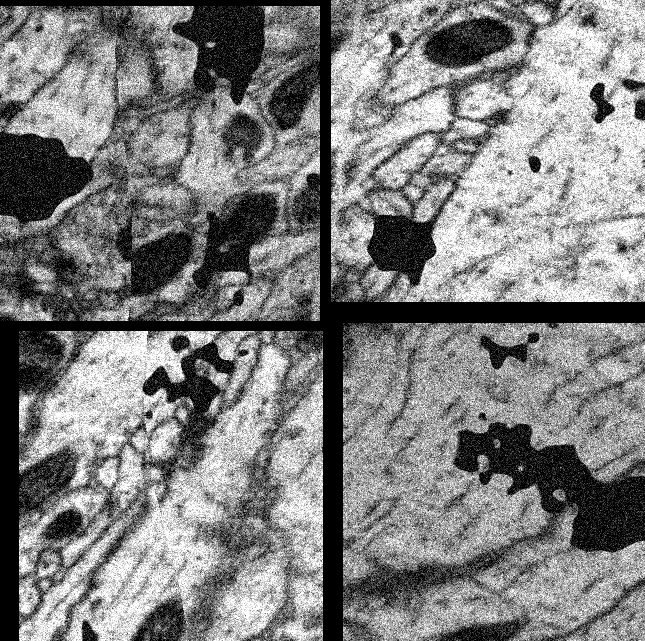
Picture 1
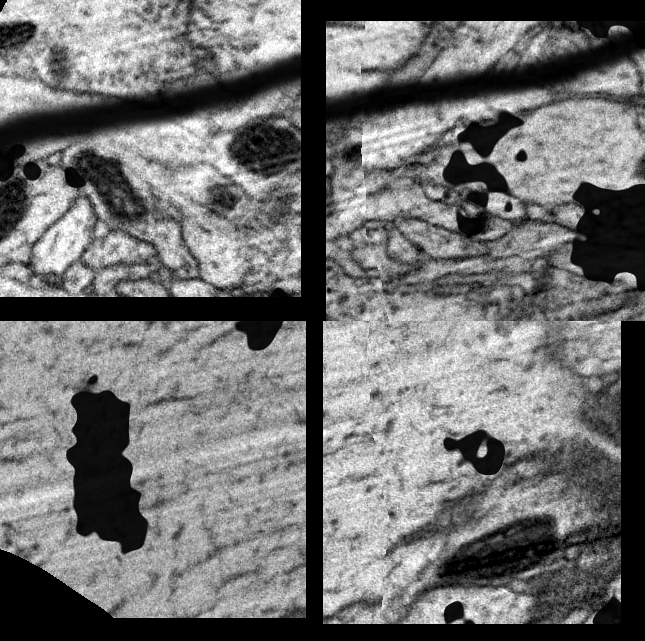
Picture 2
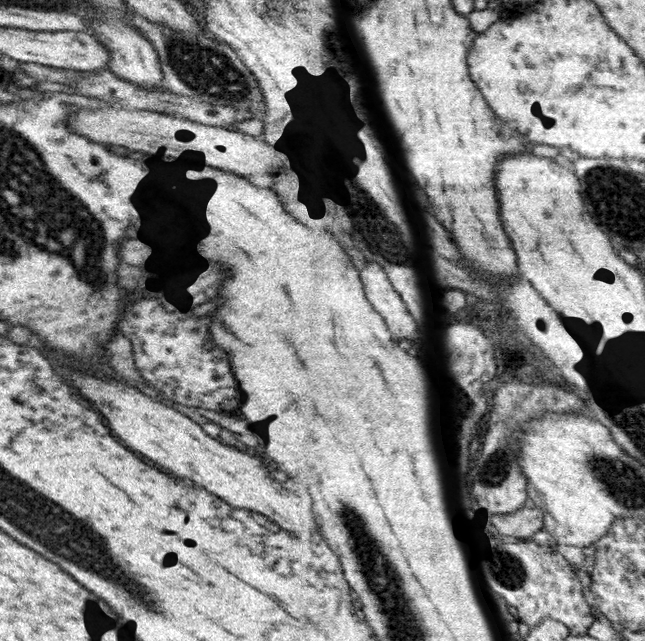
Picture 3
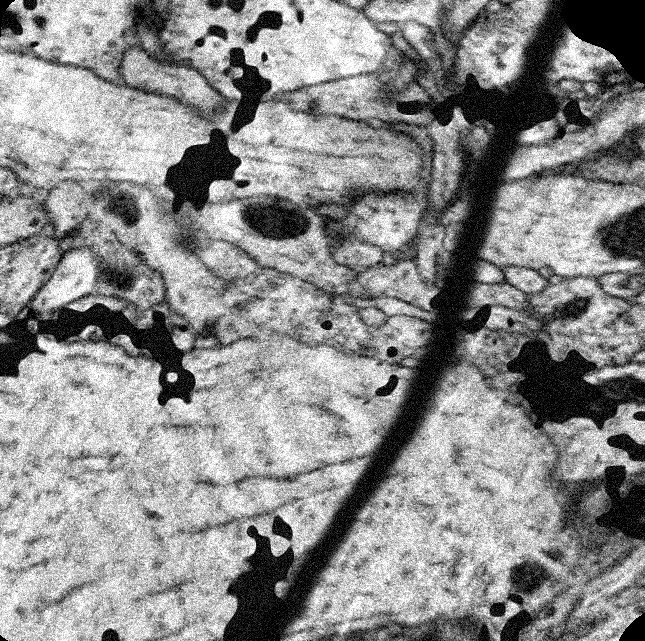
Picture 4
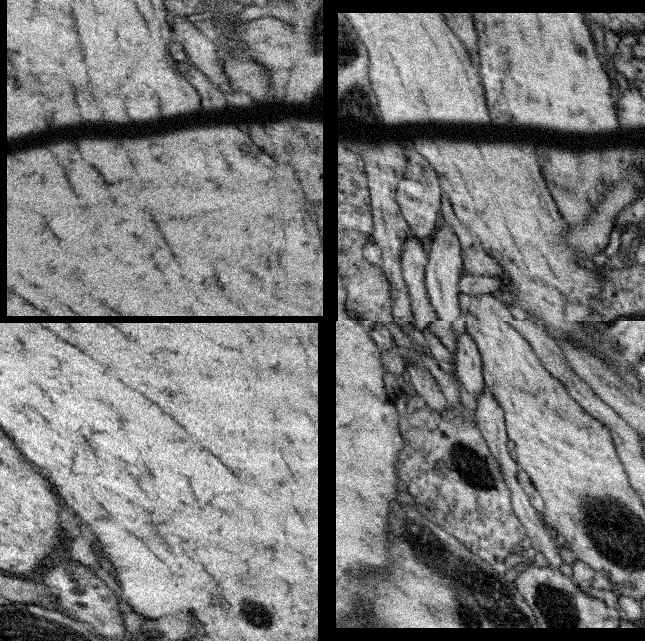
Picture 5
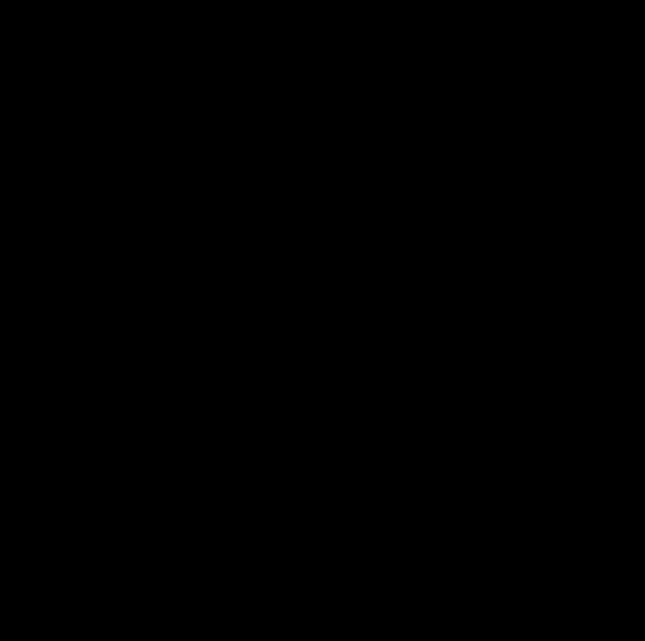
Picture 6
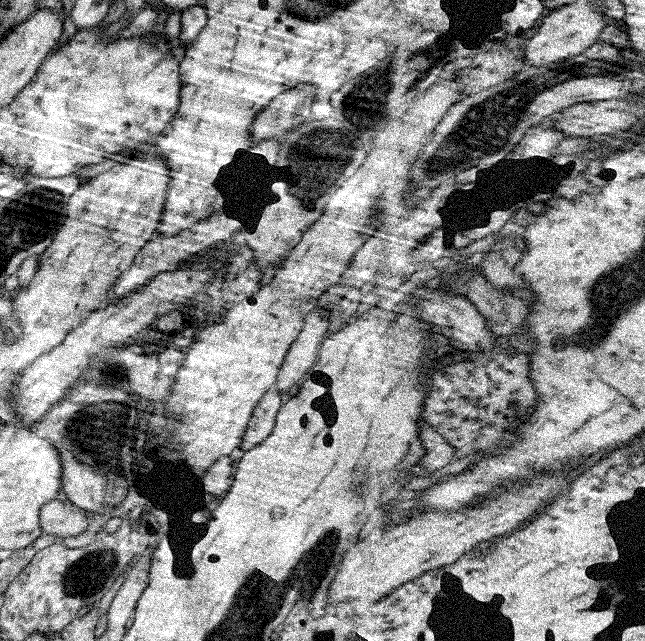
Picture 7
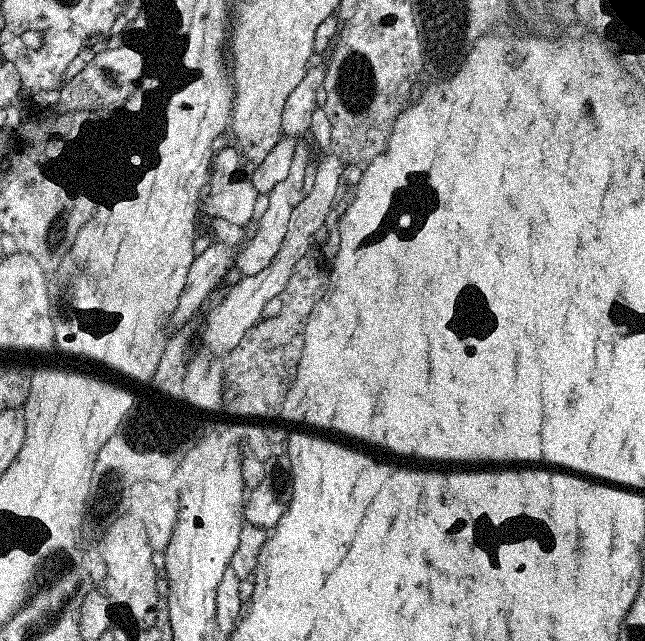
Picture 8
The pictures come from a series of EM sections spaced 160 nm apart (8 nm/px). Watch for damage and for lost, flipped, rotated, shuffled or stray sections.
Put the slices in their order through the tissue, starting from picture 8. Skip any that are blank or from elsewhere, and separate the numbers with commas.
8, 5, 4, 2, 1, 7, 3

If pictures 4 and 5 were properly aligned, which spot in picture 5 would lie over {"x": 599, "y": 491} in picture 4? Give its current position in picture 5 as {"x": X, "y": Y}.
{"x": 341, "y": 597}

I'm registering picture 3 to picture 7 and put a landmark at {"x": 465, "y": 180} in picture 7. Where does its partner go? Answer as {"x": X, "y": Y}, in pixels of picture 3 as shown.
{"x": 236, "y": 125}

